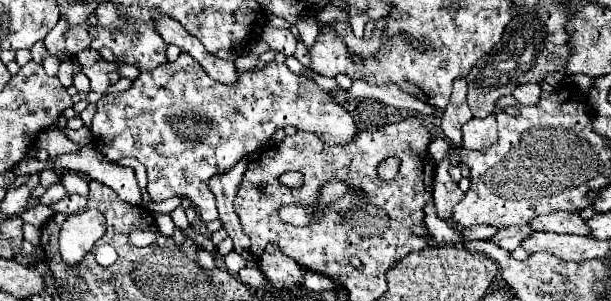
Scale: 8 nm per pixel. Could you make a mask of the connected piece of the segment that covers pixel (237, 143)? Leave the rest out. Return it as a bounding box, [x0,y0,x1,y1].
[91,52,357,224]

